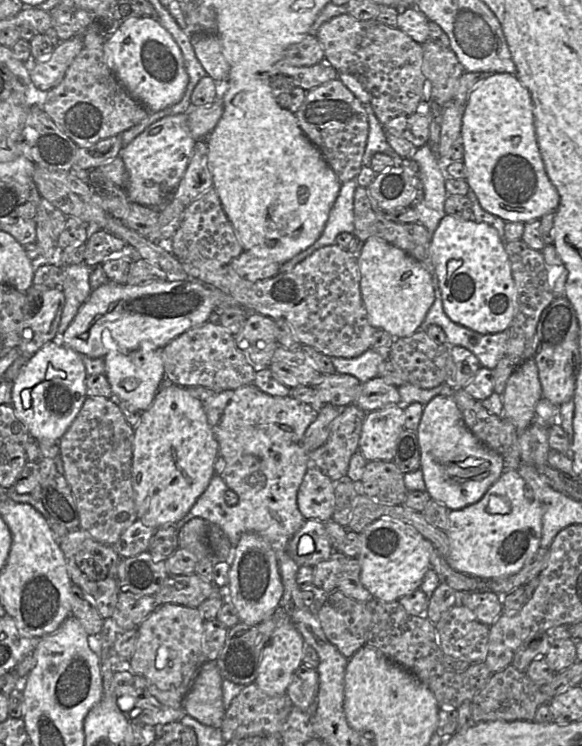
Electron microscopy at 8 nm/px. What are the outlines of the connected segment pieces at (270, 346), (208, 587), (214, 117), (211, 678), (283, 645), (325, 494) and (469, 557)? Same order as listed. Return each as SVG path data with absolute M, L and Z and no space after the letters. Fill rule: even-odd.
M258 313L248 314L241 330L234 335L234 339L255 372L269 366L279 346L275 321Z
M197 574L169 576L154 595L159 605L178 604L197 608L216 591L221 591L211 582Z
M217 98L213 103L195 107L192 106L187 111L187 125L191 136L195 140L206 138L217 125L224 111L221 98Z
M206 661L182 701L186 715L203 725L221 728L226 712L222 700L222 680L216 662Z
M292 623L277 627L262 650L254 683L271 697L285 695L294 673L302 664L305 645L302 635Z
M309 467L299 487L298 508L306 520L332 520L335 507L335 482L318 467Z
M505 469L474 504L448 512L447 563L457 572L491 580L517 573L540 548L544 507L516 470Z

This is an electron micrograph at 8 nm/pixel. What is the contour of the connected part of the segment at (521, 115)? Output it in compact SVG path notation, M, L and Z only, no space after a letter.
M492 73L469 94L460 138L464 146L466 182L485 211L506 222L527 223L557 210L560 196L550 179L539 146L532 96L516 74Z

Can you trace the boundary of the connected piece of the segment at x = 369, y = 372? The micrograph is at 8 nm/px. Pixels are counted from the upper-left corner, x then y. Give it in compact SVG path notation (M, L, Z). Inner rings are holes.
M373 348L353 358L331 357L336 373L352 375L362 383L379 376L379 366L386 359Z

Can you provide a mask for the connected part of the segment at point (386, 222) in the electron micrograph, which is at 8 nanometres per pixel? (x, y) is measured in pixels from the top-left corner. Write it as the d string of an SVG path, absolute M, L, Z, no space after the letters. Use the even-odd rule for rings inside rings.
M358 186L354 193L354 236L365 242L369 237L376 236L402 249L419 262L428 271L434 271L430 256L431 237L427 228L421 223L398 223L387 218L386 212L381 210L370 197L367 188Z

